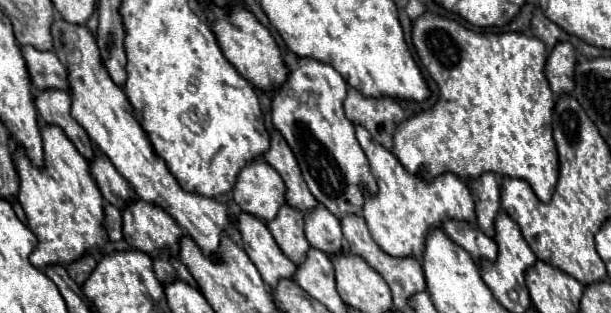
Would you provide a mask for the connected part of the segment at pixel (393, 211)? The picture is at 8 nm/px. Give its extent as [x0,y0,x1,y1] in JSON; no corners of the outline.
[355,125,475,257]

